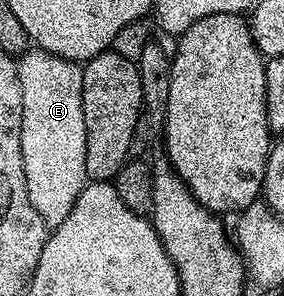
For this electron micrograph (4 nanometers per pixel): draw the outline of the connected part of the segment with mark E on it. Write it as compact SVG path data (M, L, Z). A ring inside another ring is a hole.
M33 47L19 57L16 65L18 82L22 90L22 166L26 170L26 190L34 210L49 226L60 224L74 206L78 194L86 183L86 118L82 114L83 67L75 60L58 58L43 49Z

